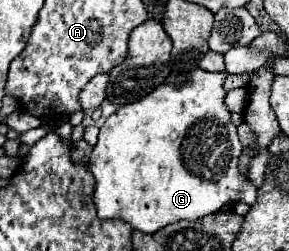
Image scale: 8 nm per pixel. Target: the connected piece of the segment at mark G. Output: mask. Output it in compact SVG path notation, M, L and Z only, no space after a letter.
M195 68L191 74L187 74L187 80L181 84L181 86L173 86L173 84L161 84L157 86L153 92L149 92L145 98L137 100L135 104L127 104L123 108L119 108L115 114L111 114L105 124L101 126L101 132L99 132L99 142L97 146L93 148L91 152L91 158L89 158L89 170L93 172L97 184L95 184L95 194L93 194L93 202L95 202L95 208L97 208L97 216L101 220L113 220L113 218L121 218L125 222L129 222L135 230L139 232L157 232L169 224L175 224L175 222L181 222L181 220L199 220L207 214L213 214L213 212L219 212L225 204L229 202L245 202L245 204L253 204L255 198L257 198L257 188L255 184L249 180L249 176L245 176L239 168L239 158L243 154L243 146L239 142L239 136L237 136L237 126L231 122L231 112L227 110L225 106L225 88L223 88L223 82L225 82L227 74L225 72L207 72L207 70L201 70L201 68Z

